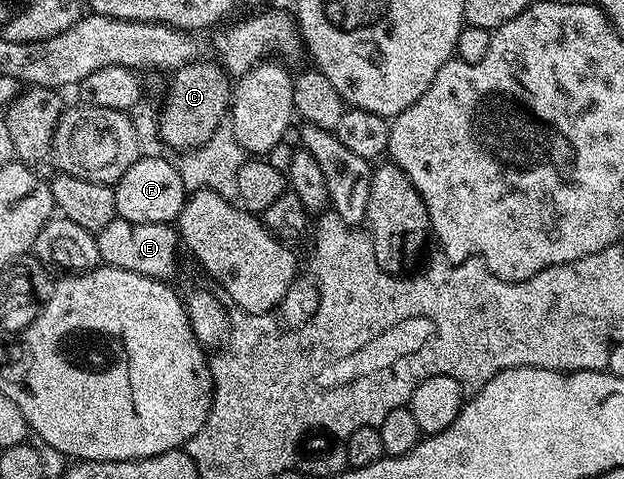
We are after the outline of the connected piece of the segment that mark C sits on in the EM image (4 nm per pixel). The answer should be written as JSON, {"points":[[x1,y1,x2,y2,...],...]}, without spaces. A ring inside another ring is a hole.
{"points":[[202,57,173,72,166,104,157,112,158,136,170,151,185,153,205,146,217,132,218,126,227,122,232,94,232,79,224,68,209,58],[210,62,210,63,209,63],[170,87,170,92,169,91]]}

